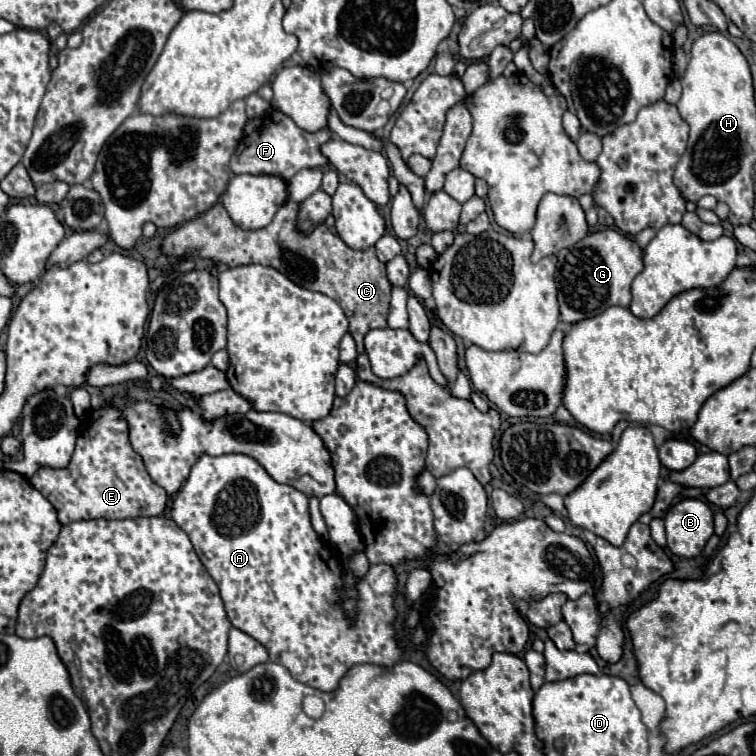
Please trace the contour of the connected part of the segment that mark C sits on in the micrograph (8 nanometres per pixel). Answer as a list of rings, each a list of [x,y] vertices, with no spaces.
[[[287,200],[277,214],[273,216],[271,224],[259,230],[243,230],[239,228],[227,214],[227,210],[223,208],[221,202],[217,202],[213,208],[209,208],[205,214],[181,224],[173,234],[169,234],[163,240],[163,252],[169,256],[199,256],[199,258],[209,258],[213,262],[223,262],[227,266],[247,266],[247,264],[263,264],[263,266],[271,266],[275,270],[279,270],[281,274],[285,274],[289,280],[293,280],[295,284],[299,284],[301,288],[313,290],[313,292],[321,292],[329,298],[333,298],[345,312],[345,316],[349,318],[349,334],[353,336],[355,344],[357,344],[357,352],[363,354],[363,334],[367,334],[367,330],[373,328],[383,328],[387,324],[387,312],[389,312],[389,300],[387,294],[391,292],[391,284],[385,276],[385,266],[383,262],[379,262],[379,258],[375,256],[375,248],[367,248],[363,250],[351,250],[337,234],[331,234],[331,230],[325,224],[317,224],[313,228],[311,234],[303,234],[297,230],[297,218],[299,218],[299,204]]]

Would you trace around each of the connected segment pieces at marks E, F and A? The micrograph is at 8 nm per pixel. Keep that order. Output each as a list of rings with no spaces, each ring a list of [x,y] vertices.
[[[109,406],[89,412],[77,438],[71,464],[61,470],[39,468],[39,472],[29,480],[53,504],[61,524],[95,518],[159,516],[165,510],[167,492],[151,482],[143,460],[129,444],[127,422],[123,422],[119,414],[119,410]]]
[[[269,108],[261,118],[255,118],[247,124],[243,136],[243,150],[231,158],[233,174],[273,174],[283,180],[293,178],[303,168],[321,168],[329,160],[321,154],[321,146],[331,140],[329,128],[307,132],[301,130],[287,114]]]
[[[223,454],[223,456],[201,456],[199,462],[191,468],[191,474],[187,478],[187,482],[183,484],[183,488],[177,492],[177,498],[173,500],[173,506],[171,506],[171,518],[177,522],[177,526],[189,536],[199,560],[203,562],[203,566],[207,568],[207,572],[211,574],[211,578],[215,580],[215,584],[219,586],[219,592],[221,592],[221,598],[225,602],[225,610],[227,610],[227,616],[231,620],[231,624],[239,630],[243,630],[245,634],[249,634],[251,638],[255,638],[257,642],[261,642],[267,652],[269,652],[269,660],[271,662],[279,662],[283,664],[291,676],[311,688],[317,688],[321,692],[333,692],[337,686],[339,686],[339,680],[345,676],[345,672],[355,666],[355,664],[377,664],[377,666],[393,666],[401,660],[401,656],[405,654],[403,648],[399,648],[399,642],[395,638],[395,628],[393,628],[393,620],[397,618],[397,610],[393,606],[393,598],[395,598],[395,592],[397,592],[397,576],[393,572],[393,568],[389,564],[373,564],[369,568],[369,572],[359,578],[355,590],[357,590],[357,614],[355,618],[349,618],[345,612],[343,612],[343,602],[341,602],[341,594],[345,590],[343,586],[343,574],[345,574],[345,568],[341,564],[341,560],[333,560],[327,546],[317,538],[313,526],[311,526],[311,520],[309,520],[309,502],[307,502],[307,496],[303,492],[299,492],[297,488],[289,486],[289,484],[279,484],[275,482],[265,470],[263,466],[253,460],[251,456],[245,456],[245,454]]]

